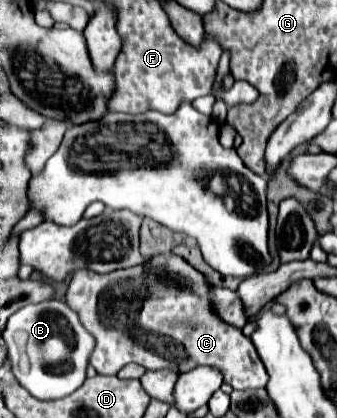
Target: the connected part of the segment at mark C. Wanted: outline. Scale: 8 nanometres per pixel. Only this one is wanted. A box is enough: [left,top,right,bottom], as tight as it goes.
[66,253,262,391]

